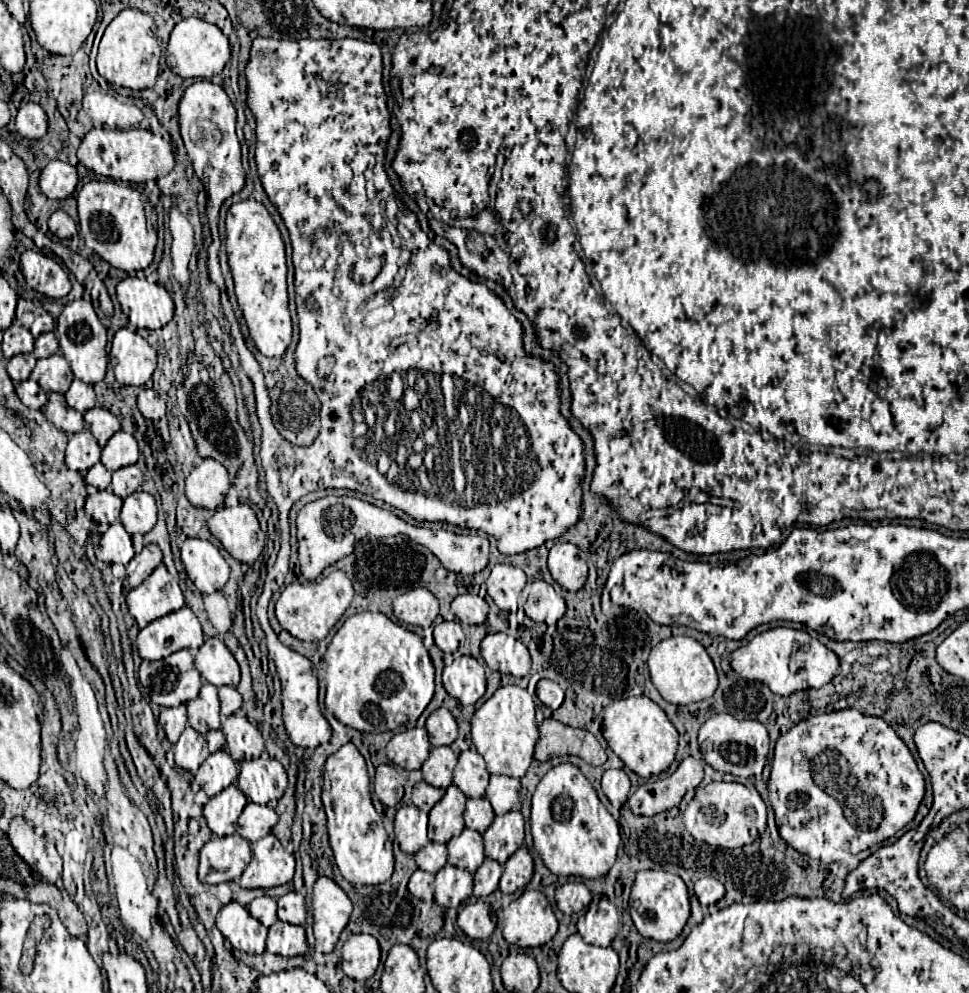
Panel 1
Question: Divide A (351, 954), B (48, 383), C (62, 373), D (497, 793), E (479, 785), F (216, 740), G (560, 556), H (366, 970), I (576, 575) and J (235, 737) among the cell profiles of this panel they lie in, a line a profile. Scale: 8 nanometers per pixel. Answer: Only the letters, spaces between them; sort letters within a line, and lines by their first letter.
A H
B C
D
E
F
G I
J

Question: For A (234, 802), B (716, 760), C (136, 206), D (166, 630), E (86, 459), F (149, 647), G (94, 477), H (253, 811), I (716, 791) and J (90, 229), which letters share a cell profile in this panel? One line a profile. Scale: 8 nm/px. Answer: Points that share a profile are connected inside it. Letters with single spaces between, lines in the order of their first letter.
A
B
C J
D F
E
G
H
I

